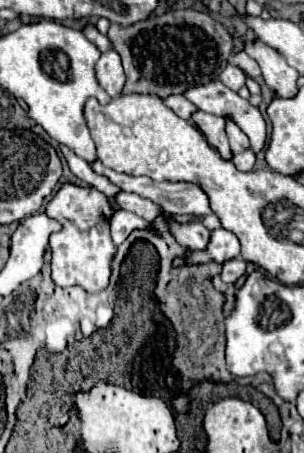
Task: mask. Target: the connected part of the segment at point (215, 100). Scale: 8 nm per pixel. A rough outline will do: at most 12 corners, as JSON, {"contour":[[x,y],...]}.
{"contour":[[221,81],[185,97],[201,111],[231,119],[255,153],[265,149],[267,123],[257,107]]}

